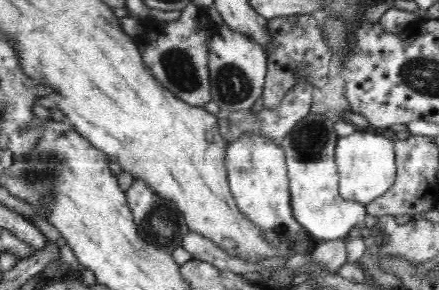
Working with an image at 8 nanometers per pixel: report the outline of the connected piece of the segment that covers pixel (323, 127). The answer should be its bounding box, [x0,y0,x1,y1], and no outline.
[279,112,367,241]

